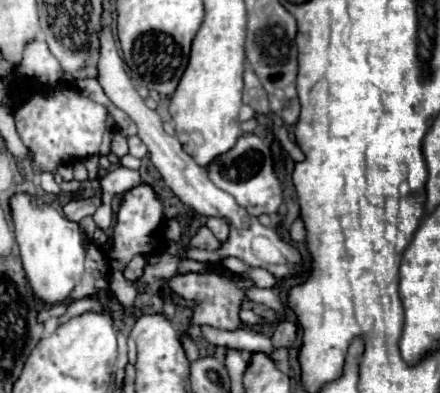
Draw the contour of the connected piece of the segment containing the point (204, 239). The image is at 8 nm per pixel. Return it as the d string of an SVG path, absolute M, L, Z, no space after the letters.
M202 227L194 239L192 239L192 247L200 247L200 249L208 249L208 251L216 251L222 247L222 243L214 237L214 233L208 227Z

